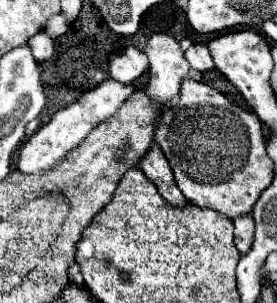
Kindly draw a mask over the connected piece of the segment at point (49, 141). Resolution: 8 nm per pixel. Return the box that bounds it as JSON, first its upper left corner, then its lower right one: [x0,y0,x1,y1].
[19,79,135,173]

